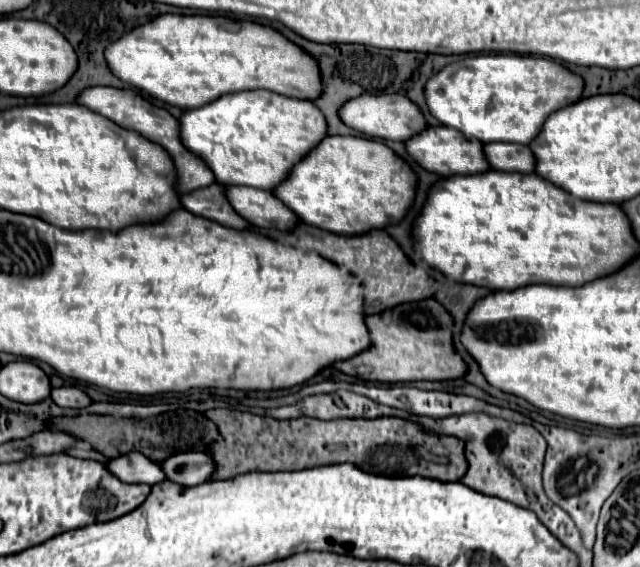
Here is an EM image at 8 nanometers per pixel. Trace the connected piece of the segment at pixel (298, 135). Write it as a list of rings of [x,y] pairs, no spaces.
[[[253,89],[253,91],[239,91],[239,93],[227,93],[219,99],[197,107],[187,109],[177,119],[179,121],[179,135],[181,143],[215,173],[217,183],[223,185],[249,185],[257,189],[271,191],[289,169],[313,147],[325,137],[325,119],[321,111],[305,99],[293,99],[285,97],[273,91],[265,89]]]

